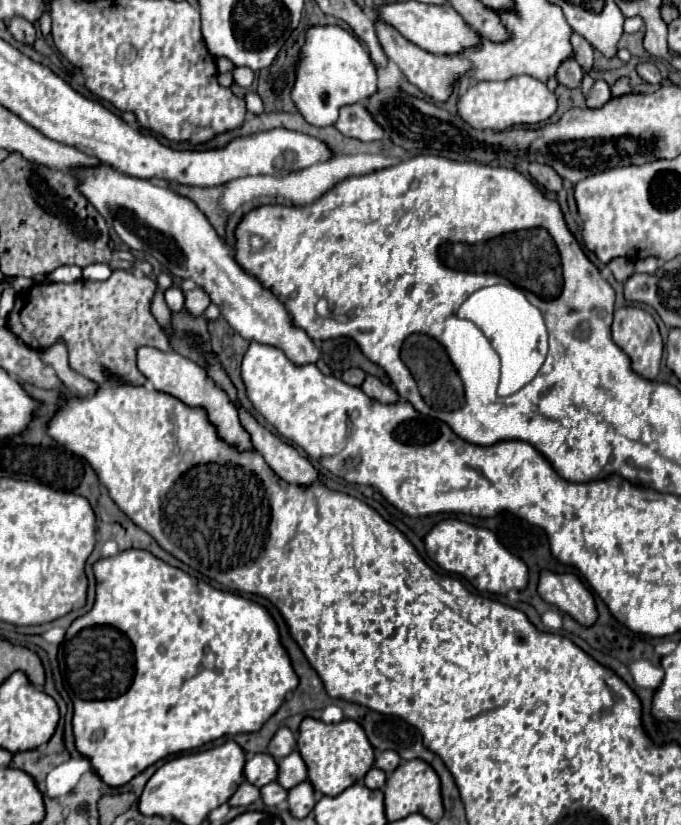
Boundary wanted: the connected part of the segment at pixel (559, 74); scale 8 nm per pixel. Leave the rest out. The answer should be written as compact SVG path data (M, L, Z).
M570 56L570 58L566 58L566 60L558 66L554 78L558 80L560 86L578 88L580 82L582 82L582 68L580 68L580 64Z

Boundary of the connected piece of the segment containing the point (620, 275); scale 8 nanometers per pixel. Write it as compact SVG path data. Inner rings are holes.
M618 258L618 260L614 260L612 264L610 264L610 268L612 268L612 272L614 272L614 276L620 280L620 282L624 282L626 278L630 278L634 272L632 272L632 264L626 260L626 258Z

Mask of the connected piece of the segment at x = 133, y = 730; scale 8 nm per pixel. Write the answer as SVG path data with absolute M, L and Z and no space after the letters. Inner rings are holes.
M124 550L112 558L102 558L94 564L94 576L96 576L94 608L88 614L84 614L82 618L72 622L72 626L66 632L64 652L66 652L70 698L74 702L72 726L74 726L74 736L76 736L76 748L80 754L84 754L92 762L92 768L98 772L98 776L108 786L122 786L122 784L130 782L142 770L146 770L148 766L152 766L154 762L158 762L170 754L196 750L222 736L258 732L264 726L264 722L278 712L286 694L296 690L298 676L292 668L286 648L280 642L278 626L276 626L274 618L270 616L270 612L264 606L260 606L258 602L248 600L240 594L216 590L210 584L200 586L198 580L192 578L190 574L186 574L180 568L174 568L170 564L164 564L162 560L156 560L156 556L146 550Z

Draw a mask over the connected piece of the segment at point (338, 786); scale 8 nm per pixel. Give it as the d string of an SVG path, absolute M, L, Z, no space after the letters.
M304 718L298 736L298 752L308 766L308 778L312 786L326 796L338 796L352 784L360 782L374 764L374 748L364 728L354 720L326 724L316 718Z

